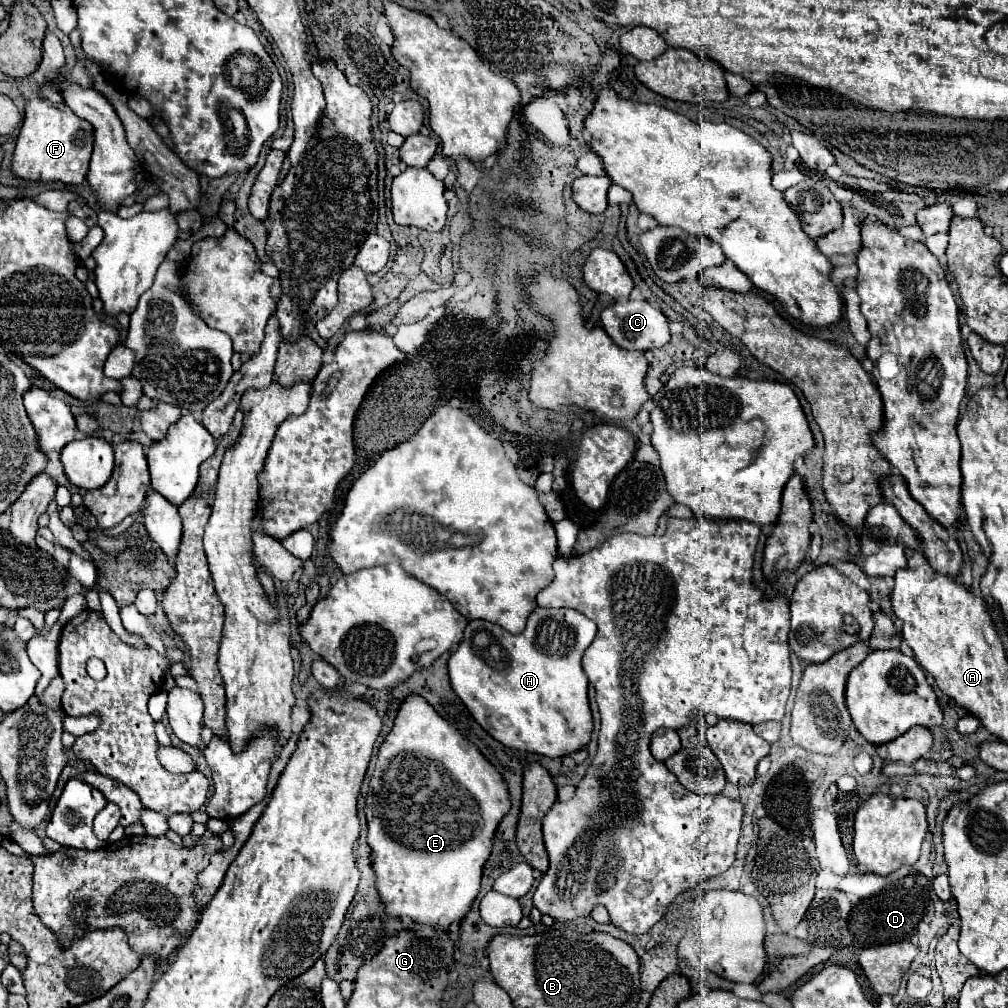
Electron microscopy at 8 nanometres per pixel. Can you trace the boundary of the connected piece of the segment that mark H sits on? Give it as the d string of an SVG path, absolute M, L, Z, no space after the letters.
M536 608L522 634L508 634L498 624L486 620L470 620L464 640L450 656L450 682L462 698L474 720L498 742L508 748L536 752L558 758L568 756L590 742L592 714L588 706L588 678L582 670L582 654L596 636L596 624L576 610Z

